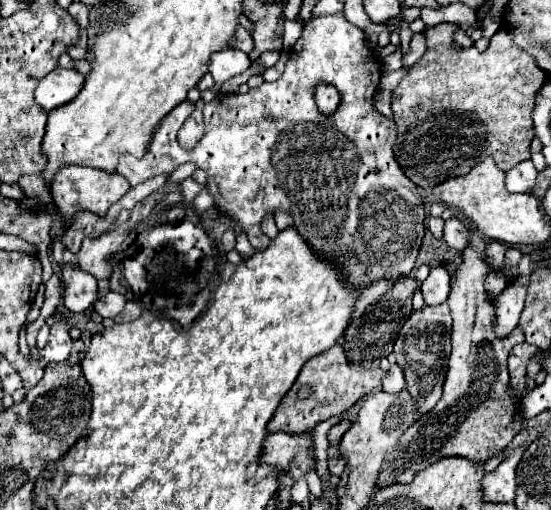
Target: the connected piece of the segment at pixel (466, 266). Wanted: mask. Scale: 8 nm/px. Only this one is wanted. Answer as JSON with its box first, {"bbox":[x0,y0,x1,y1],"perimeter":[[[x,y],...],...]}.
{"bbox":[377,229,525,489],"perimeter":[[[471,229],[471,247],[463,253],[463,263],[451,279],[447,305],[453,315],[453,351],[449,357],[443,397],[429,415],[415,421],[415,425],[403,433],[399,445],[387,453],[377,477],[377,489],[391,483],[411,483],[415,473],[443,457],[467,457],[471,461],[489,459],[505,451],[521,431],[523,413],[519,411],[519,401],[509,393],[507,357],[513,345],[523,343],[525,337],[519,327],[505,339],[497,339],[493,333],[493,309],[483,289],[483,281],[491,269],[483,259],[483,247],[485,241],[481,239],[481,233]]]}

